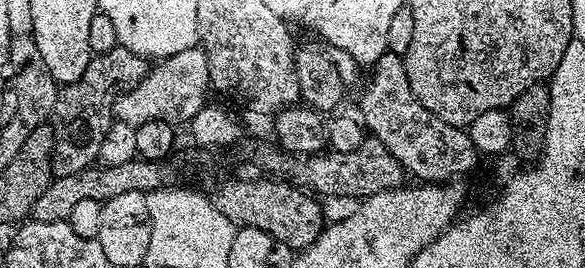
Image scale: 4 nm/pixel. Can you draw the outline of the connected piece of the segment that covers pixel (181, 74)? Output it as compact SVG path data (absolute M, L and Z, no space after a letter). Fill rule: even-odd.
M192 47L177 51L156 60L148 68L147 76L138 81L126 93L116 97L113 113L120 121L138 123L140 121L178 122L178 117L191 119L205 105L209 94L209 67L202 48Z

